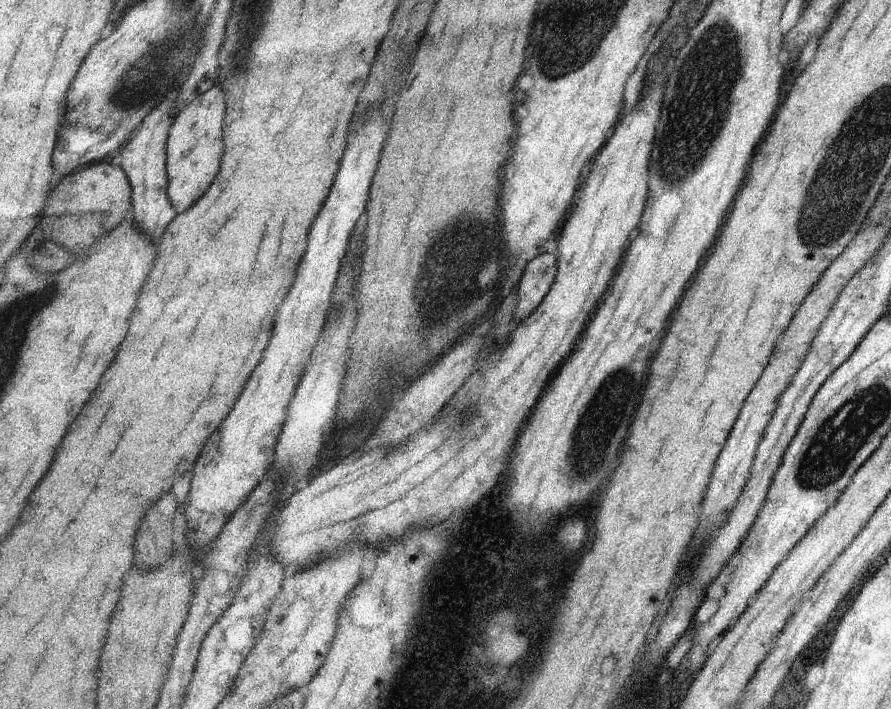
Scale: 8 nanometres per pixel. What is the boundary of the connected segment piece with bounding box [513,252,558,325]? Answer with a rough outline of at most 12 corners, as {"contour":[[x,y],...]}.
{"contour":[[542,253],[519,283],[514,325],[525,323],[546,300],[558,258]]}

